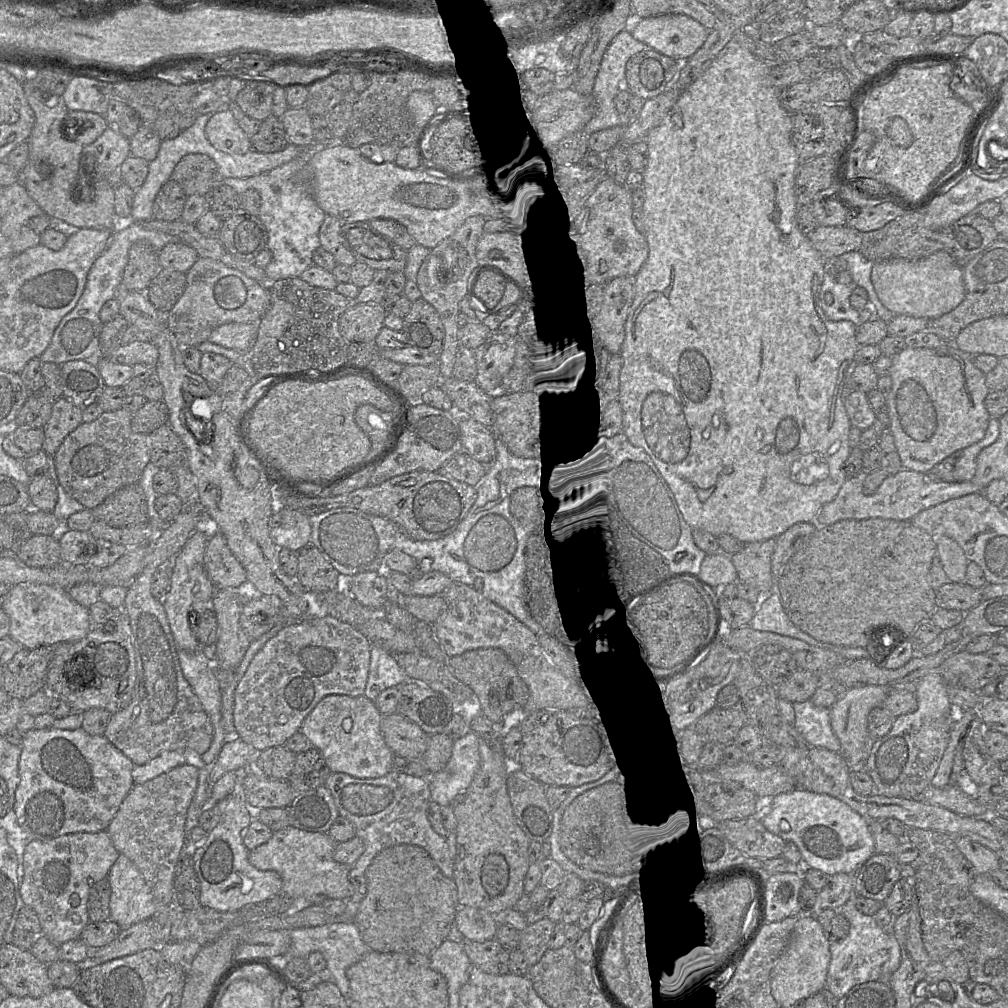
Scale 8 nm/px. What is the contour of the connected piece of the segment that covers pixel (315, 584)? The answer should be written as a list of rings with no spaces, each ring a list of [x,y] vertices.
[[[313,546],[302,548],[298,554],[297,579],[310,593],[327,593],[337,588],[339,572]]]

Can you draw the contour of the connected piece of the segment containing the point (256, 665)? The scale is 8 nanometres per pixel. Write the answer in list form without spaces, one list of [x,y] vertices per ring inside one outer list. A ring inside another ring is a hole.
[[[328,614],[289,622],[256,653],[234,694],[235,735],[255,749],[284,745],[300,730],[302,722],[327,695],[361,696],[370,668],[372,643],[356,627]]]

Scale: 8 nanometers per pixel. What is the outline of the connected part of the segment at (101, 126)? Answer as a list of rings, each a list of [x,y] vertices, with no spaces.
[[[70,110],[61,128],[65,140],[88,146],[92,144],[108,127],[104,115],[81,110]]]

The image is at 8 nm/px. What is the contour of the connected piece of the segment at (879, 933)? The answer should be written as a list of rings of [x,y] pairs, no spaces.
[[[854,898],[849,899],[840,909],[834,910],[846,918],[849,931],[843,940],[829,942],[830,961],[824,989],[839,999],[858,984],[883,978],[883,965],[888,959],[888,935],[878,926],[873,916],[864,915],[855,908]]]

